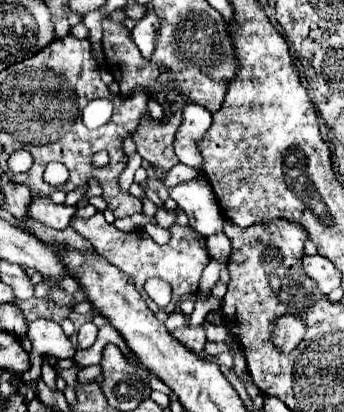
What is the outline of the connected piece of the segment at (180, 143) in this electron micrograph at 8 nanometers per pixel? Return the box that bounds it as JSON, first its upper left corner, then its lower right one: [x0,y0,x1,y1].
[174,104,212,174]

